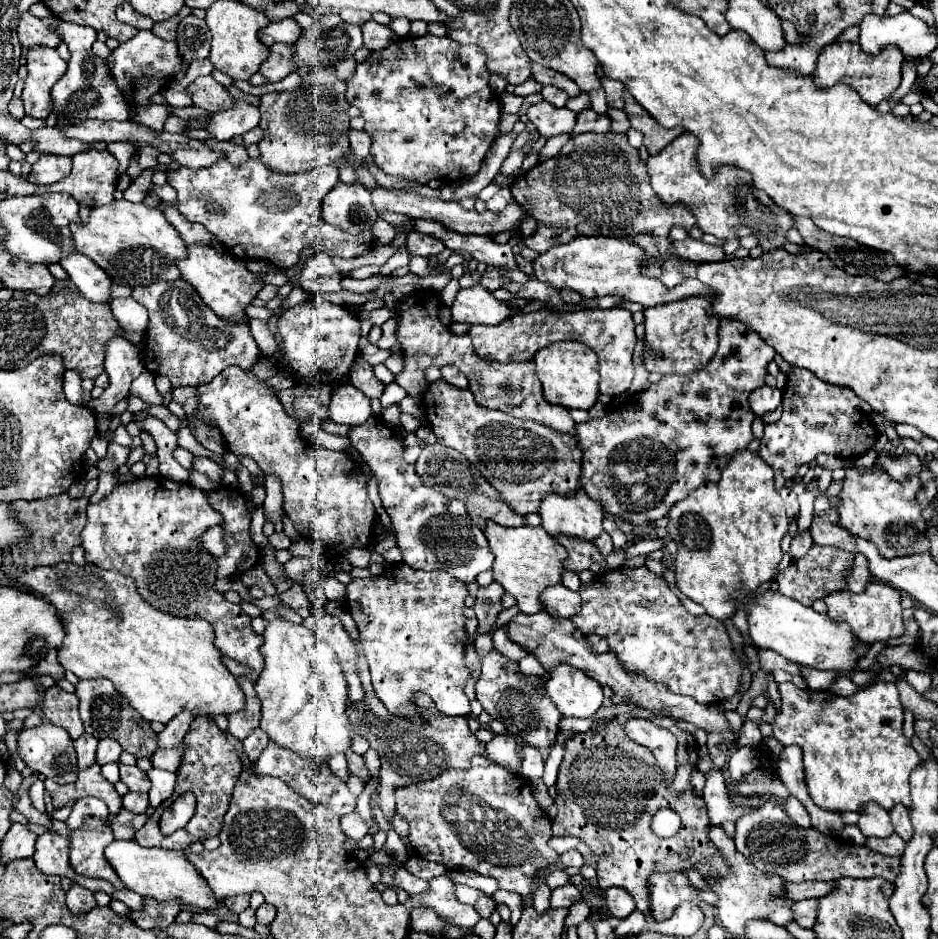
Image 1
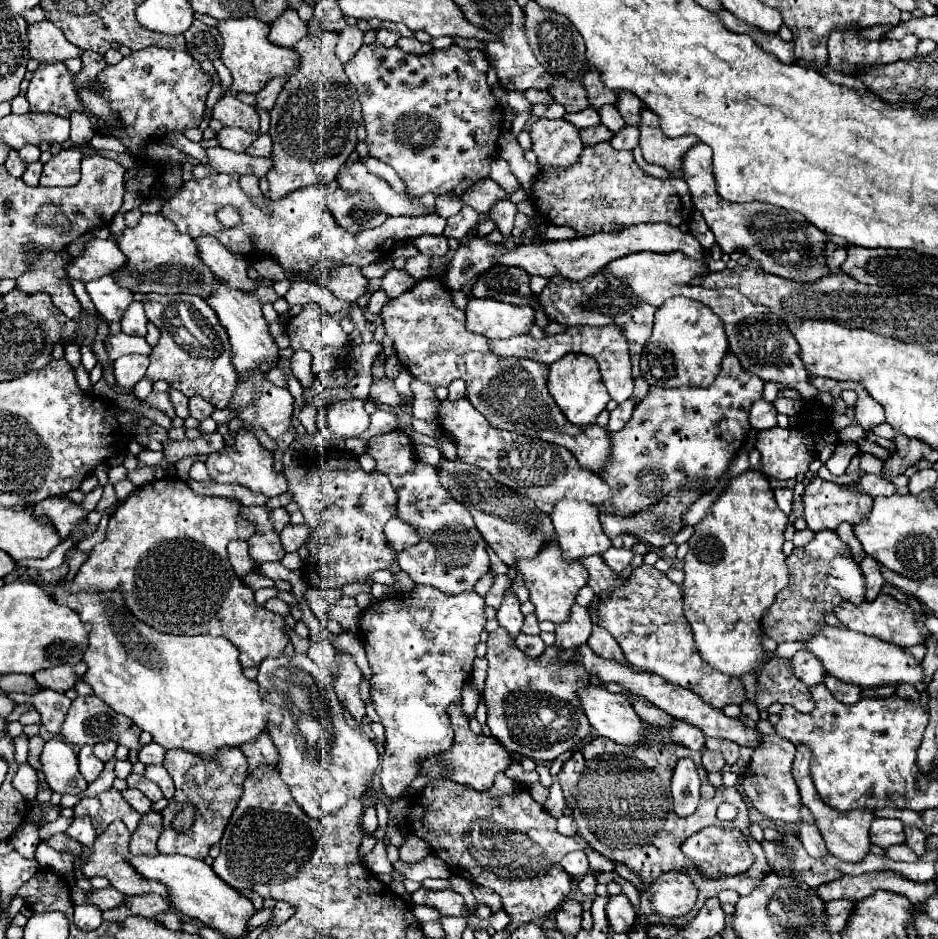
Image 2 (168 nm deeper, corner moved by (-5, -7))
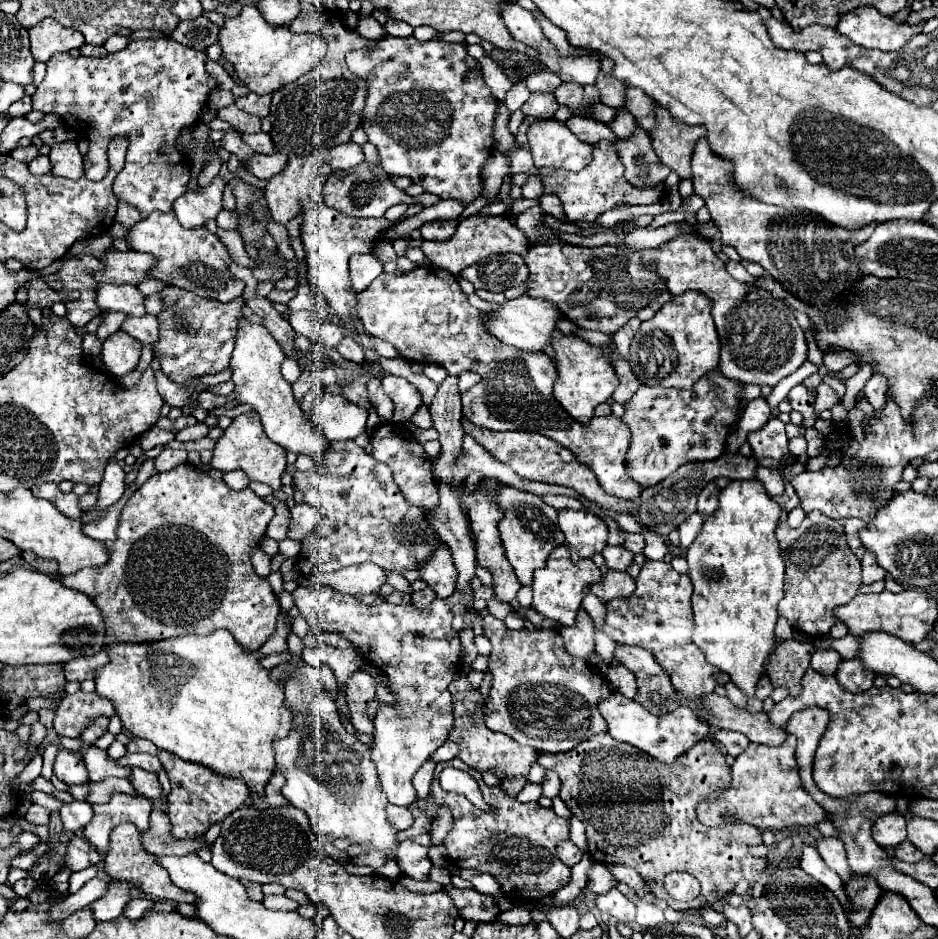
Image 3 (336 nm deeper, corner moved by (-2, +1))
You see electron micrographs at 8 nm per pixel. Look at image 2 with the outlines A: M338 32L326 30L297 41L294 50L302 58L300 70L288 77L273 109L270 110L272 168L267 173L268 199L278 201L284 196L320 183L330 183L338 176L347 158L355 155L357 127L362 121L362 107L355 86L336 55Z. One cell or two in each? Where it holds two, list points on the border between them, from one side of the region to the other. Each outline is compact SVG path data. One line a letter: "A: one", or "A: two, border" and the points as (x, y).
A: one

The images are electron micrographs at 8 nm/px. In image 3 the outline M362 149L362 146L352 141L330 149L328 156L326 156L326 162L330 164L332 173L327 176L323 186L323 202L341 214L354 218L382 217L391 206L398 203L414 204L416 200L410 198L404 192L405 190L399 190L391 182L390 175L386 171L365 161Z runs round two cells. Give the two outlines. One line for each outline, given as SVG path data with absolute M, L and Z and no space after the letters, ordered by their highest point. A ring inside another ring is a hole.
M352 141L331 148L328 156L326 156L326 162L330 164L332 173L338 171L353 171L355 167L359 167L360 163L365 162L362 149L362 146Z
M365 161L355 167L353 171L338 171L327 176L322 190L323 202L345 216L354 218L376 218L398 203L412 205L416 200L410 198L404 191L399 190L389 179L389 174L381 167L371 165Z

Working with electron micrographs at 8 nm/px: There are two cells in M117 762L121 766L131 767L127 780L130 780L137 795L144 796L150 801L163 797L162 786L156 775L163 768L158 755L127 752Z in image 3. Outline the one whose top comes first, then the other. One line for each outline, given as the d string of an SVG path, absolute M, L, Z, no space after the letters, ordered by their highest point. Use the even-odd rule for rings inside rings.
M127 752L118 761L121 766L128 766L131 768L137 767L146 772L153 772L158 774L162 770L162 762L158 759L158 755L148 753L131 753Z
M134 767L131 768L127 780L130 780L139 796L144 796L144 798L148 798L150 801L163 797L162 786L158 782L158 776L153 772L146 772L141 770L141 768Z

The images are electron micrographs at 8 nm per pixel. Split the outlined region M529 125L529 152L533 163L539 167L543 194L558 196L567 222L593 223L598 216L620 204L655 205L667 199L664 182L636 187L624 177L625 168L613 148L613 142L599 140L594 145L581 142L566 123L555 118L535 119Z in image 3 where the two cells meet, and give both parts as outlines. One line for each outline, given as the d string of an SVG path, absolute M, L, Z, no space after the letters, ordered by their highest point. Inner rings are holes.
M547 118L532 120L529 125L529 152L537 167L579 172L591 162L592 145L581 142L566 123Z
M599 140L592 145L591 162L579 172L572 172L563 168L539 167L539 177L543 194L554 194L562 203L567 222L593 223L604 212L620 206L651 205L667 199L668 192L664 182L652 186L636 187L624 177L625 168L620 163L613 142Z

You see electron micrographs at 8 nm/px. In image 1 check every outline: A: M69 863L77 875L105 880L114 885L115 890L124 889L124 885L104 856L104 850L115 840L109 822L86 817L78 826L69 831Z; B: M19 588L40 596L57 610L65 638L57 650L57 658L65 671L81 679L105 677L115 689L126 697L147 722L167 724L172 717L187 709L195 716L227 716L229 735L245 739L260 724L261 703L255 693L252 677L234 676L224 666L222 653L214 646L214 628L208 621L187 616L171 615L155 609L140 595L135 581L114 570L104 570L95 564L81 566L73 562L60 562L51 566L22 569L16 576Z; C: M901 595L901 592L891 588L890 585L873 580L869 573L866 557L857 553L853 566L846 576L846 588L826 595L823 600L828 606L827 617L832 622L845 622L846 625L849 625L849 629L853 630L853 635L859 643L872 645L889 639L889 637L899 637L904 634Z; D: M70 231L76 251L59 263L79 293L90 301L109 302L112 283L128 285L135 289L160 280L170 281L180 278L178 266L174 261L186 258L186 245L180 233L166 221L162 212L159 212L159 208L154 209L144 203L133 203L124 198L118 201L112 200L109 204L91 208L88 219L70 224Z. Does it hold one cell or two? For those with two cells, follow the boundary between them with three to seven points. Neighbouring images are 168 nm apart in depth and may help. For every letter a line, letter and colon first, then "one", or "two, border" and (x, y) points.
A: one
B: two, border (237, 677), (237, 684), (243, 692), (244, 704), (240, 710), (232, 711), (227, 716)
C: two, border (872, 580), (860, 592), (856, 593), (845, 589)
D: two, border (76, 251), (85, 254), (113, 282)

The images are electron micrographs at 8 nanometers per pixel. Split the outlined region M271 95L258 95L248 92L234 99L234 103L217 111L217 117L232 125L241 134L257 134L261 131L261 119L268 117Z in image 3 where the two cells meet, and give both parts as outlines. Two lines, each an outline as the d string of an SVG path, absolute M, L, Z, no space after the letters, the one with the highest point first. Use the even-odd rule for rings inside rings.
M250 91L245 96L234 99L234 103L238 106L238 108L244 110L244 112L248 112L248 114L255 114L262 119L269 115L271 95L258 95L255 94L255 92Z
M233 103L217 111L217 117L232 125L233 130L241 134L257 134L261 131L261 118L255 114L248 114Z

